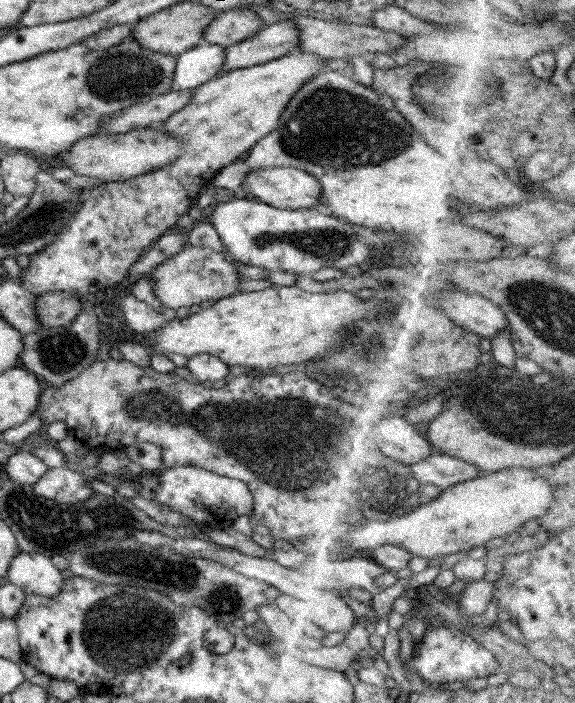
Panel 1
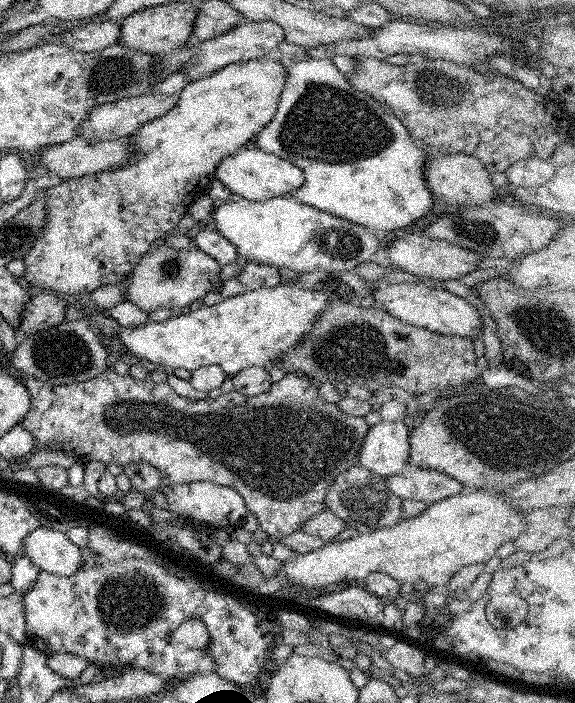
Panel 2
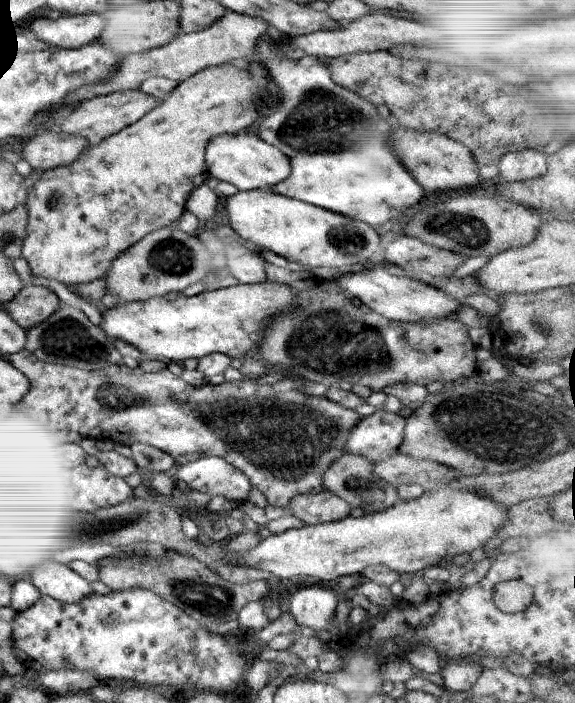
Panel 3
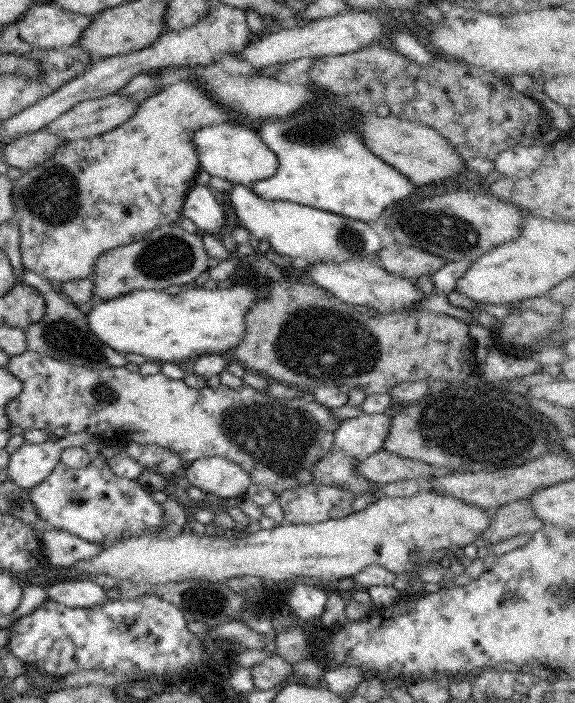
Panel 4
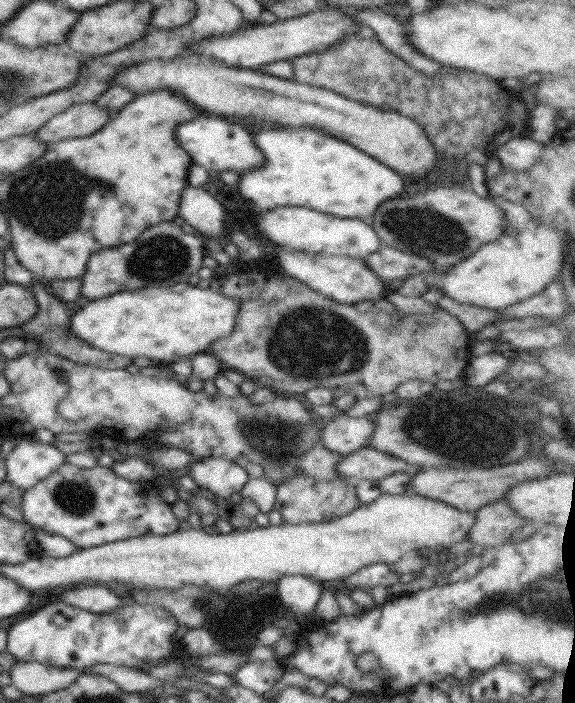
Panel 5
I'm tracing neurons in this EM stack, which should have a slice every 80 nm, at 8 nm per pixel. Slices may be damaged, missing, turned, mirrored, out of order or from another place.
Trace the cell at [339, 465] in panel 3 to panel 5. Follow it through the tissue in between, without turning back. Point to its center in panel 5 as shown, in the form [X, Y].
[319, 463]

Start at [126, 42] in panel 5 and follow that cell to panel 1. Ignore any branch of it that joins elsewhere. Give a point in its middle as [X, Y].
[174, 31]

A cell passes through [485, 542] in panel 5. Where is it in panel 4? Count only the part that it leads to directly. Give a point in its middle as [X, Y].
[509, 520]

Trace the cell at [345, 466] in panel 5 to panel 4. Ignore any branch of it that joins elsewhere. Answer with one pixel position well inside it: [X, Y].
[384, 467]

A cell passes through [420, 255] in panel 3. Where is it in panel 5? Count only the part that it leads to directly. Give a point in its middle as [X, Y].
[390, 264]

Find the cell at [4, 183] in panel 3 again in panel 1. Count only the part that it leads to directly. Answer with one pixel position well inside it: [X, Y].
[18, 171]

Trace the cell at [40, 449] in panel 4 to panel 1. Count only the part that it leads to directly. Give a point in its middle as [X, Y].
[24, 469]

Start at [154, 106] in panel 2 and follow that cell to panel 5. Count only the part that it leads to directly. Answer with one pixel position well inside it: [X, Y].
[83, 120]

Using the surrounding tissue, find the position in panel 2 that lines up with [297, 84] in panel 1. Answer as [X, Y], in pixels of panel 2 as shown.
[297, 80]

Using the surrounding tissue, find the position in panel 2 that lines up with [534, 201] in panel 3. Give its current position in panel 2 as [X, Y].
[533, 205]

